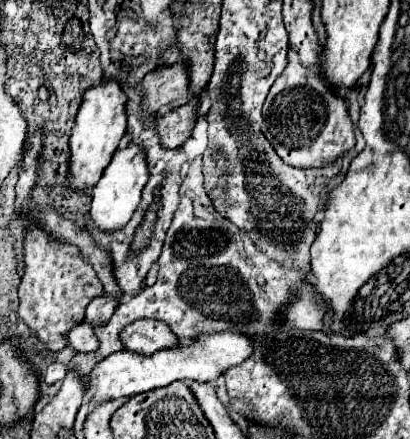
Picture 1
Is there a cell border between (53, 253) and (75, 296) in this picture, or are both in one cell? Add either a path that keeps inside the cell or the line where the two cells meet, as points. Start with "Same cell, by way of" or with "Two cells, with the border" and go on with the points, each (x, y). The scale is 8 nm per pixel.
Same cell, by way of (51, 268), (60, 282), (69, 286)

